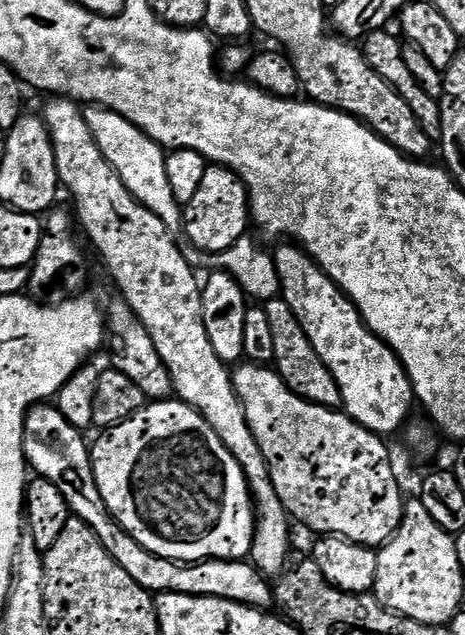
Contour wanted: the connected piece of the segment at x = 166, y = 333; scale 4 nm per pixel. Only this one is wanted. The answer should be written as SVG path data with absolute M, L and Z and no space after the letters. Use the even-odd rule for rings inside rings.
M68 98L50 99L50 104L43 111L43 119L47 130L51 134L51 142L55 150L55 166L57 178L62 189L65 188L73 195L72 207L75 209L75 220L80 231L89 235L95 251L101 255L107 271L113 275L117 283L120 299L127 301L131 310L147 326L147 334L151 334L151 342L155 342L155 350L159 350L159 358L167 366L171 374L173 391L176 399L182 404L189 404L199 413L219 434L223 446L231 450L235 462L243 470L243 474L249 483L249 495L253 498L253 507L257 518L257 529L253 535L253 551L251 563L254 568L261 571L266 578L276 578L285 571L289 560L289 524L291 517L289 511L283 506L279 494L275 494L275 486L269 477L269 467L263 458L263 450L259 450L259 442L255 442L255 434L251 434L251 426L247 426L247 414L243 410L241 400L237 397L237 391L233 385L230 369L215 354L211 346L211 338L207 338L207 330L203 326L203 302L201 301L202 285L199 276L195 273L194 265L187 262L182 245L173 241L174 233L159 219L154 212L147 210L147 206L139 203L127 190L123 178L107 162L103 150L99 150L99 142L95 142L95 134L91 126L87 126L85 108L76 100Z

